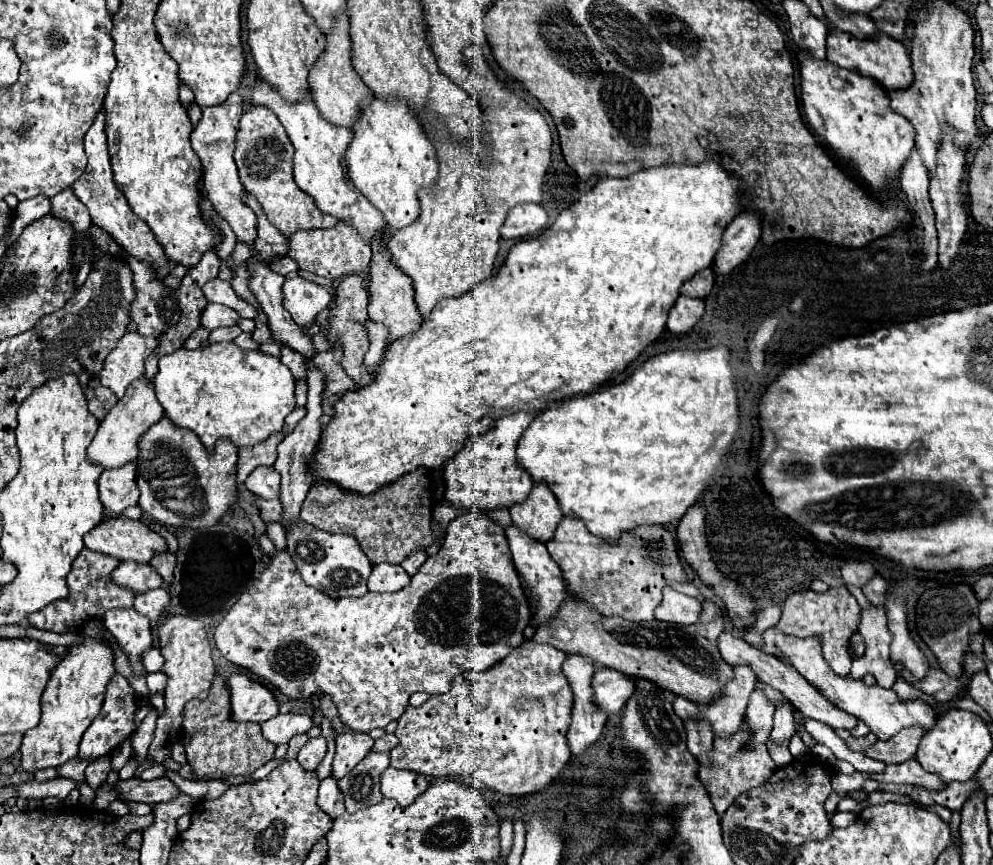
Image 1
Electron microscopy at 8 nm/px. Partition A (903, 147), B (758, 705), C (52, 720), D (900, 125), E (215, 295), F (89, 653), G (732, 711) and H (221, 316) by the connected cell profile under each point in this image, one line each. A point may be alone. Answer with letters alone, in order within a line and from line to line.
A D
B
C F
E
G
H

